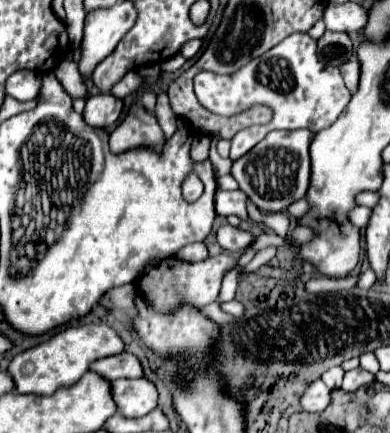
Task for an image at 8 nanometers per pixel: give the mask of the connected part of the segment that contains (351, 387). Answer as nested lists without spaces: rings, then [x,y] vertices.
[[[354,368],[350,372],[344,374],[344,382],[342,382],[342,390],[346,392],[354,392],[364,384],[372,384],[374,382],[374,374],[362,370],[362,368]]]

